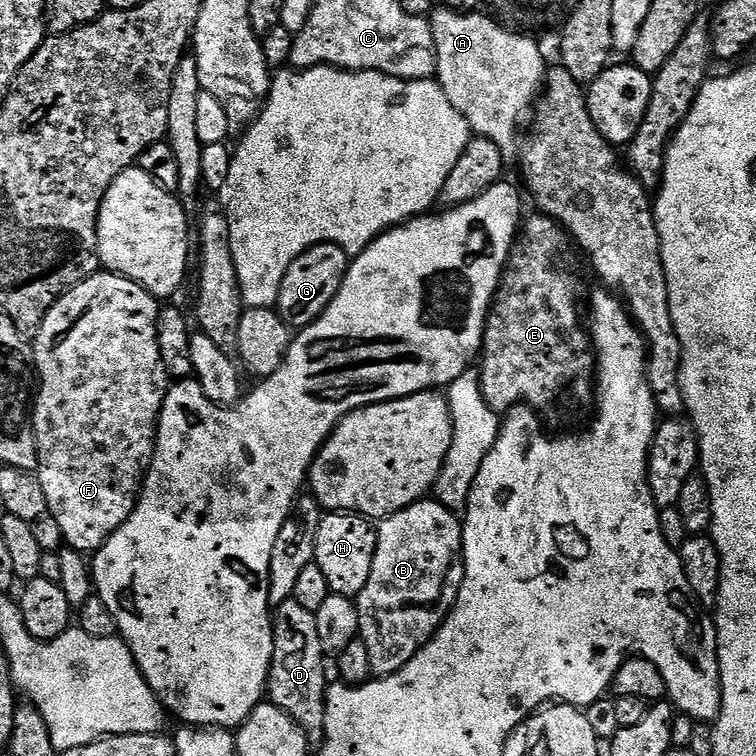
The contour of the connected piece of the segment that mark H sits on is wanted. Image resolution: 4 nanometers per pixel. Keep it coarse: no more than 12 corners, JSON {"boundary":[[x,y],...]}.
{"boundary":[[332,512],[316,529],[316,563],[337,596],[370,582],[373,521]]}

